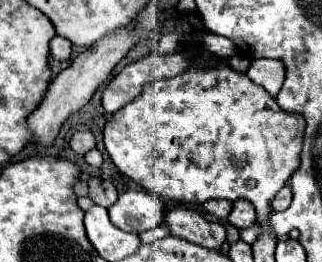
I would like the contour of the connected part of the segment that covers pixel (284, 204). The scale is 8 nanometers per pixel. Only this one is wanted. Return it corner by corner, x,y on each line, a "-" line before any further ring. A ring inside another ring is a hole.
284,185
278,193
276,193
276,199
272,199
272,207
274,212
283,211
290,206
292,201
292,191
288,185

